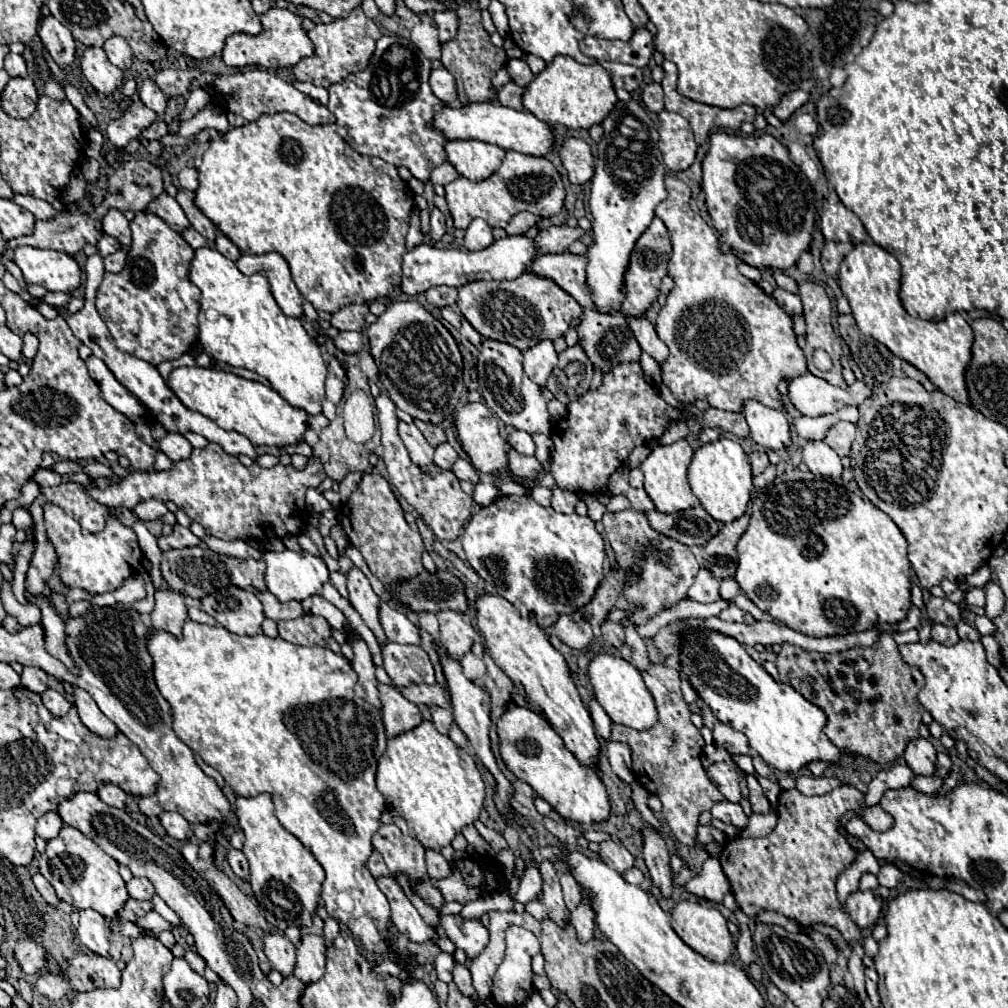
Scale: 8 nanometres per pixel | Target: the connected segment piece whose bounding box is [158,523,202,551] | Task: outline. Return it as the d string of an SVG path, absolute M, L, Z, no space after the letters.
M174 525L174 533L172 535L162 535L158 539L158 545L162 551L170 551L170 549L184 549L184 547L196 547L196 545L202 545L202 541L186 527L182 525Z

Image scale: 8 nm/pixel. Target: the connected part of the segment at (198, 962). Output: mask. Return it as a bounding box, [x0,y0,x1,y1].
[184,949,206,975]

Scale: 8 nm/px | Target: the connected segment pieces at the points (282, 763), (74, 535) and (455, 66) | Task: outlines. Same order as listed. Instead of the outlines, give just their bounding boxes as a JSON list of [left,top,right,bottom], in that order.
[[148,621,390,955],[46,509,142,595],[442,7,508,105]]

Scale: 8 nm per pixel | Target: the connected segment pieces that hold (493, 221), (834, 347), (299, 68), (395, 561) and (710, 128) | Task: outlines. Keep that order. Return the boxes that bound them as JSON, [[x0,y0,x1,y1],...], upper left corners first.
[[444,151,564,229],[800,281,848,387],[292,7,382,89],[338,473,424,585],[662,61,756,145]]

